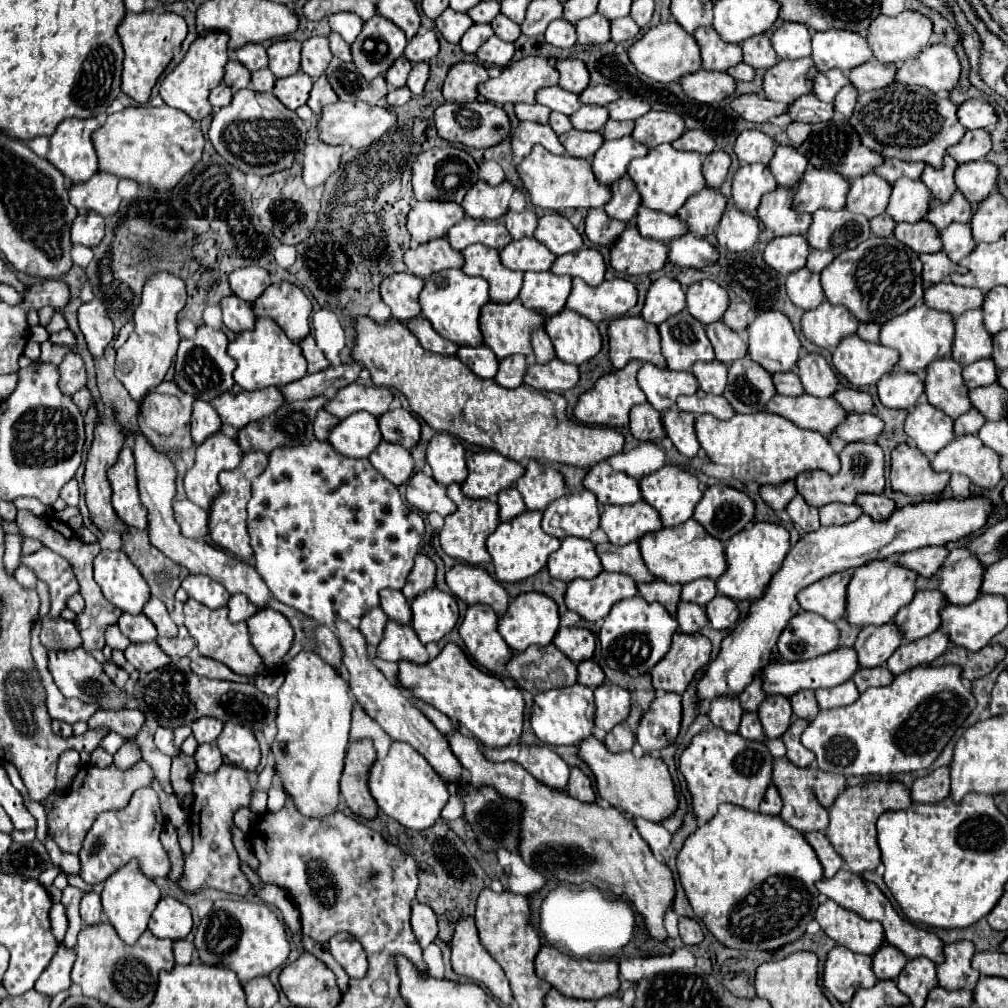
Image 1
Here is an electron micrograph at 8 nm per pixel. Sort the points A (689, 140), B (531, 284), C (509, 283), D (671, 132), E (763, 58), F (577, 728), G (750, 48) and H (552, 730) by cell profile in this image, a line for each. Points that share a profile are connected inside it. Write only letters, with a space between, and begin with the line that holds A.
A
B
C
D
E G
F H

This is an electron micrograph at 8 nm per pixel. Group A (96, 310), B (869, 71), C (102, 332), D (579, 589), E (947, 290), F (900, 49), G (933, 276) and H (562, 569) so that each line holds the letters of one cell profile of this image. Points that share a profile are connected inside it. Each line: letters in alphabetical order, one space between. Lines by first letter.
A C
B
D
E
F
G
H

